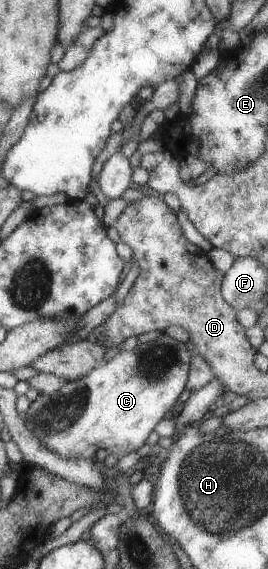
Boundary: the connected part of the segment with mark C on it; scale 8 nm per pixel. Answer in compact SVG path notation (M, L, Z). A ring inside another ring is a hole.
M161 333L156 339L138 344L131 350L118 352L100 366L89 370L83 377L66 381L49 395L38 393L23 414L22 422L43 447L61 457L81 457L94 461L105 454L123 457L137 451L157 422L173 407L179 393L185 388L191 354L179 341Z

